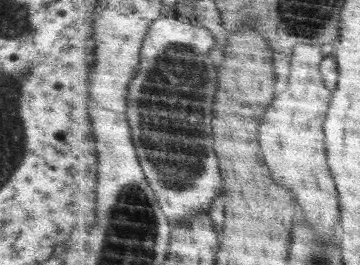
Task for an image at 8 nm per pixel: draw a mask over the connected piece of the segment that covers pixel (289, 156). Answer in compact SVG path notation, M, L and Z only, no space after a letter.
M298 45L288 91L274 101L270 111L266 111L262 125L262 147L266 149L266 159L270 161L270 169L274 169L274 177L298 193L298 201L310 221L318 225L318 233L322 233L322 237L332 237L336 233L336 225L340 223L340 191L328 163L324 125L334 95L322 77L324 59L326 55L322 47Z

